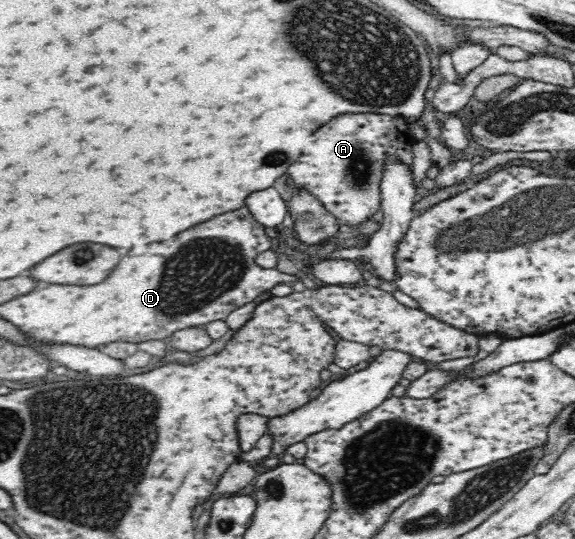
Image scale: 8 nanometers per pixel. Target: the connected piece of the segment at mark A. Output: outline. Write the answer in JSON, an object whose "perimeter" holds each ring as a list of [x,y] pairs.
{"perimeter":[[[344,113],[312,133],[312,143],[308,145],[308,153],[300,155],[298,161],[290,165],[286,174],[298,187],[306,188],[310,194],[318,198],[325,209],[337,219],[343,220],[345,225],[356,228],[370,220],[381,207],[382,167],[388,155],[390,158],[400,158],[408,166],[413,166],[412,147],[415,143],[417,140],[410,133],[407,118],[384,113]]]}

